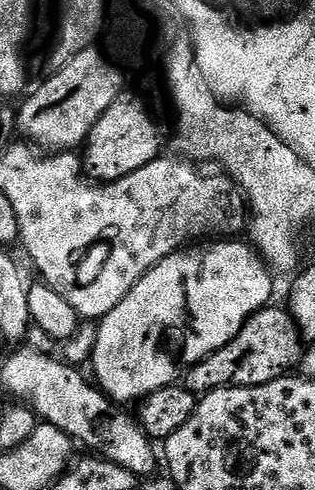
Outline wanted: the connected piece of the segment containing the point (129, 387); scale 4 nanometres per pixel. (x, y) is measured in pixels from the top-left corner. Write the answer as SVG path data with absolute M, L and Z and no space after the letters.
M217 238L212 242L201 242L196 246L186 246L178 251L172 252L170 256L162 256L161 261L151 269L145 277L134 284L129 289L122 300L116 301L110 307L109 313L101 317L97 324L97 341L93 347L91 357L91 365L93 364L93 372L95 383L110 400L121 406L129 406L129 403L140 402L146 396L150 396L155 390L166 388L172 384L178 383L182 379L183 373L192 368L194 364L204 360L206 356L215 354L215 350L219 350L223 346L227 346L227 342L231 342L231 338L235 338L235 334L239 334L239 330L243 330L243 326L250 318L259 311L260 308L266 307L270 303L269 300L273 296L273 276L268 264L261 259L261 253L253 247L252 243L246 242L241 238Z

